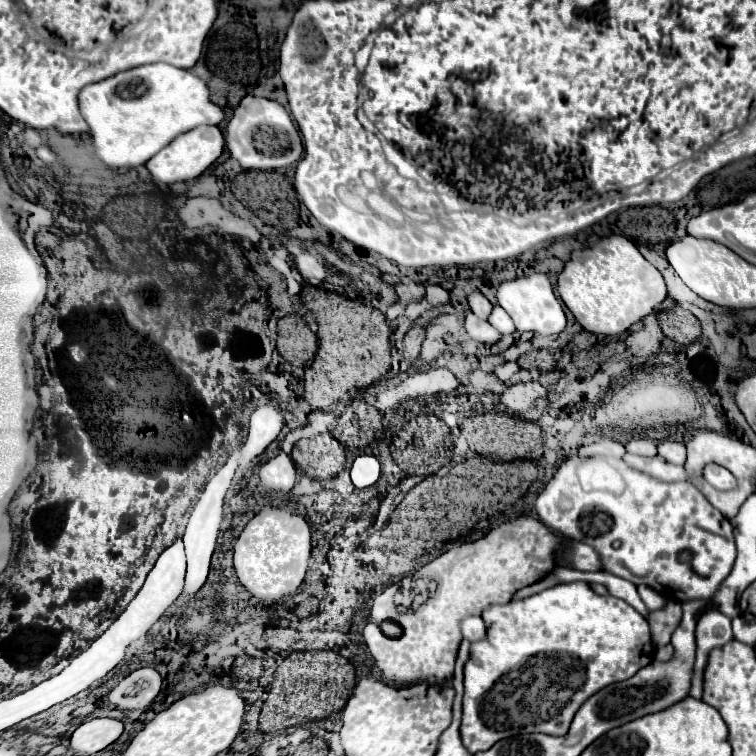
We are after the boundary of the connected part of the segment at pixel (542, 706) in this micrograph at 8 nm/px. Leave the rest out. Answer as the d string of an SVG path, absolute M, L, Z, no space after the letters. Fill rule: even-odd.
M571 582L571 584L559 584L555 588L543 590L541 594L535 594L531 598L525 600L511 600L509 604L503 606L491 606L487 610L483 610L481 614L483 622L487 624L487 636L485 636L485 644L473 642L471 644L471 654L469 660L465 662L465 696L463 696L463 722L461 722L461 740L465 744L465 748L475 754L475 752L485 752L487 748L491 748L495 742L509 738L509 736L517 736L517 734L529 734L529 732L543 732L543 734L551 734L551 736L565 736L569 730L569 724L573 720L573 714L579 710L579 706L593 696L595 692L599 692L601 688L615 684L615 682L623 682L629 680L631 676L635 676L635 672L639 672L639 668L649 666L653 662L655 650L653 650L653 642L651 642L651 632L649 632L649 624L647 620L635 612L635 608L631 608L627 602L613 598L613 596L599 596L595 594L589 584L585 582Z

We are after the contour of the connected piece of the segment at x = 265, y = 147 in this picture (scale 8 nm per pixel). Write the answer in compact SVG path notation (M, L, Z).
M245 96L227 124L225 142L231 156L245 170L277 170L293 166L303 158L303 138L293 124L291 114L281 104L269 98Z

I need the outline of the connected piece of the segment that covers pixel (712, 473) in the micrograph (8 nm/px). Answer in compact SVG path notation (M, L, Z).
M707 464L707 468L703 468L703 476L717 490L733 490L737 486L735 476L719 464Z

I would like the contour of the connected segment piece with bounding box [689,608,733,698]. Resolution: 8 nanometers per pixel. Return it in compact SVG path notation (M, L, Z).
M709 608L697 622L697 658L695 658L695 668L693 668L693 678L691 678L691 698L701 698L701 686L703 686L703 670L707 664L707 654L715 646L723 646L729 640L733 640L731 632L731 620L723 616L717 608Z

